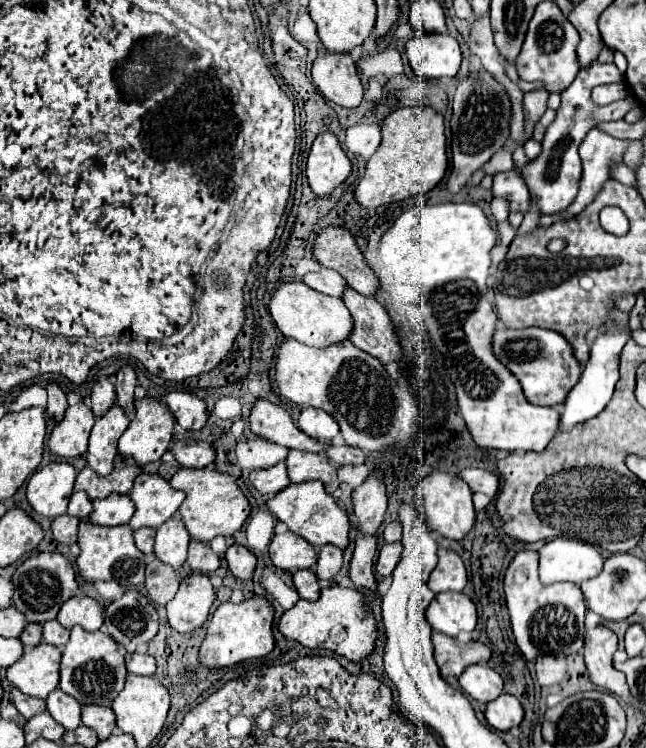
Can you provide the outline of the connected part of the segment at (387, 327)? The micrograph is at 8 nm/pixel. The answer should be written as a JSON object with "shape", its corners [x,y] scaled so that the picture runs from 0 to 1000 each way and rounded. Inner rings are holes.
{"shape":[[[546,385],[534,388],[531,404],[550,428],[543,457],[593,487],[618,484],[624,465],[599,414],[580,398],[565,398]]]}

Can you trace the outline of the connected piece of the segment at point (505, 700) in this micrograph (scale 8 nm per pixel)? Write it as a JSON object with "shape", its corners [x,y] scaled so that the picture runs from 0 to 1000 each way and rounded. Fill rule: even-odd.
{"shape":[[[776,928],[769,936],[757,939],[751,947],[751,960],[757,971],[769,979],[788,979],[800,973],[810,963],[810,944],[791,928]]]}

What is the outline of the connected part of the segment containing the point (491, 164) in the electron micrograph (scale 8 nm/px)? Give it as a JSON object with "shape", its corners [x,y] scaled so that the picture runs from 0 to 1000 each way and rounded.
{"shape":[[[774,201],[746,223],[746,227],[752,234],[766,234],[771,230],[788,229],[794,225],[796,215],[793,211],[793,203]]]}

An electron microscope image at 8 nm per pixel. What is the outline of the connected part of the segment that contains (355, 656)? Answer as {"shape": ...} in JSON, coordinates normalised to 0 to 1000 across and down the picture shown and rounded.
{"shape":[[[528,783],[500,786],[491,805],[463,802],[450,816],[435,824],[429,840],[447,856],[460,856],[475,866],[512,869],[543,885],[559,885],[562,880],[574,877],[584,856],[584,832],[574,810],[571,818],[565,813],[565,794],[559,789]]]}

